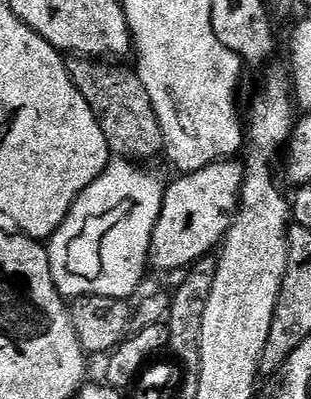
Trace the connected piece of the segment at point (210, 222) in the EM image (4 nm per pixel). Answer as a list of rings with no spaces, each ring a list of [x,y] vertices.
[[[222,161],[176,177],[173,184],[166,186],[159,221],[155,221],[155,233],[151,237],[151,263],[161,271],[188,269],[224,240],[241,197],[245,169],[240,162]]]

